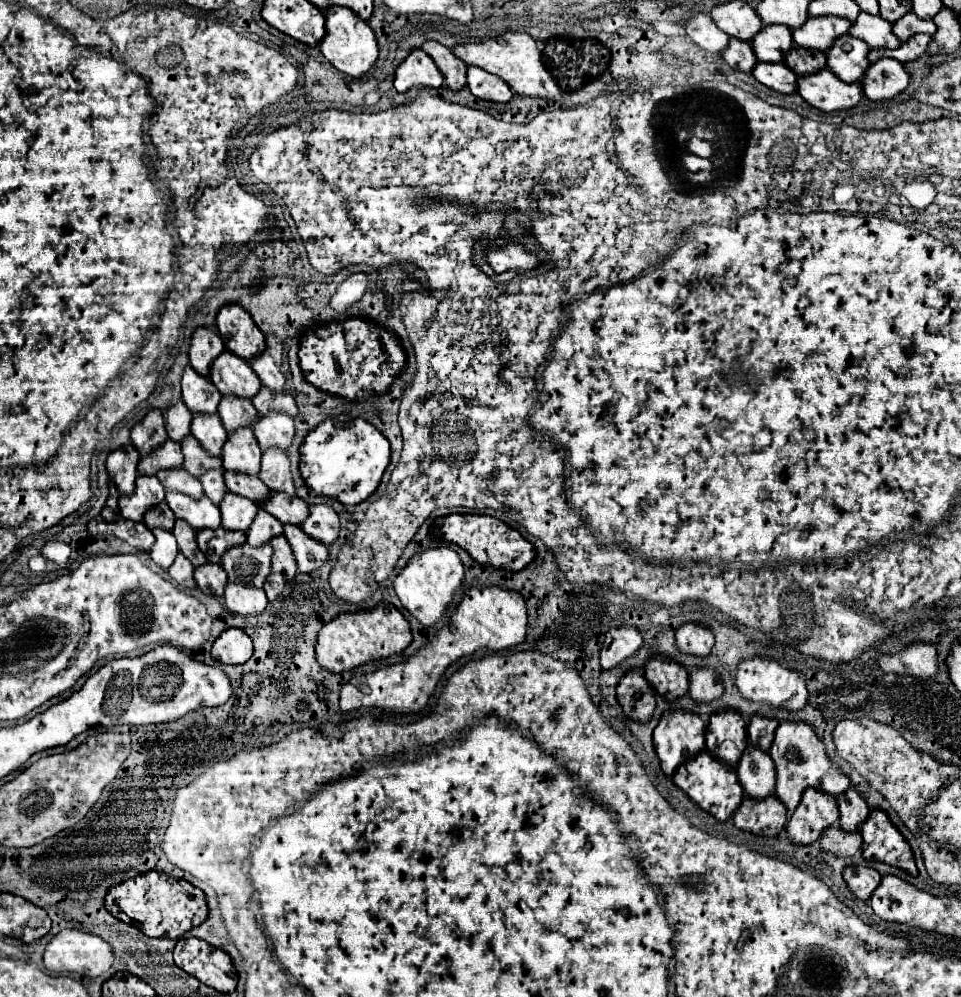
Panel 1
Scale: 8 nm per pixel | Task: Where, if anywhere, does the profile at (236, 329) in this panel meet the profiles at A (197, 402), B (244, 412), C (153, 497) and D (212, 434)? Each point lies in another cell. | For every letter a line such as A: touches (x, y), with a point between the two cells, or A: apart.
A: apart
B: apart
C: apart
D: apart

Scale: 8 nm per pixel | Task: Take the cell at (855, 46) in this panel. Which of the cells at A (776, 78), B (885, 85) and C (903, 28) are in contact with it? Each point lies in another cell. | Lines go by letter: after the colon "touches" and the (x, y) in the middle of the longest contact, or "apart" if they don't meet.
A: apart
B: touches (865, 72)
C: apart

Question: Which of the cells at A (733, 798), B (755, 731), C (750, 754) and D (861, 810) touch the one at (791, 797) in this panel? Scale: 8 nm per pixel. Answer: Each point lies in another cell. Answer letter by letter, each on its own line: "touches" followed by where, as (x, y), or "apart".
A: apart
B: touches (773, 736)
C: touches (774, 770)
D: touches (843, 790)

